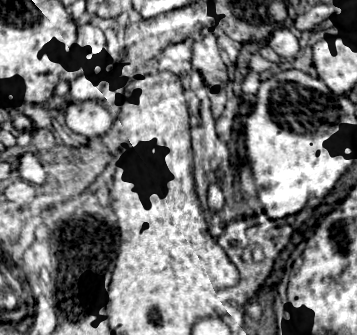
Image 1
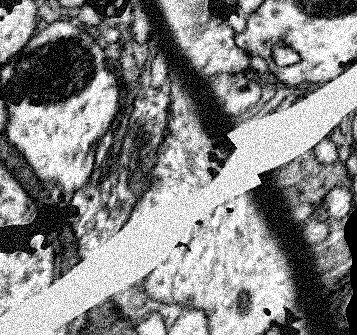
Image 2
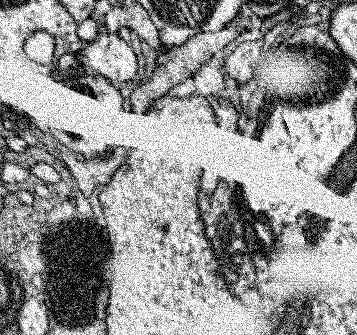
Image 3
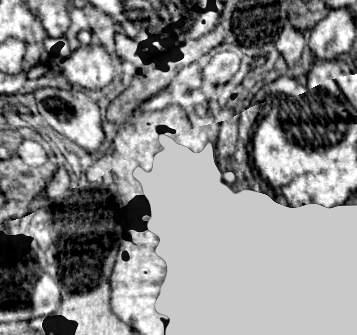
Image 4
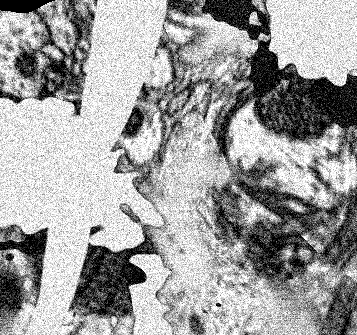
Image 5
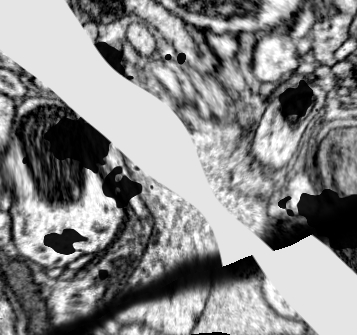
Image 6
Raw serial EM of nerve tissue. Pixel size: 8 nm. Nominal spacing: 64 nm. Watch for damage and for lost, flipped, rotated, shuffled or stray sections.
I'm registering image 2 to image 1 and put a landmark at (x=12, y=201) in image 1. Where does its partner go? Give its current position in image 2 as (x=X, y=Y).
(x=323, y=245)

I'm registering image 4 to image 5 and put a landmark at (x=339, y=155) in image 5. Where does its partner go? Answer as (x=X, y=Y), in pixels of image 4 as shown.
(x=345, y=165)

